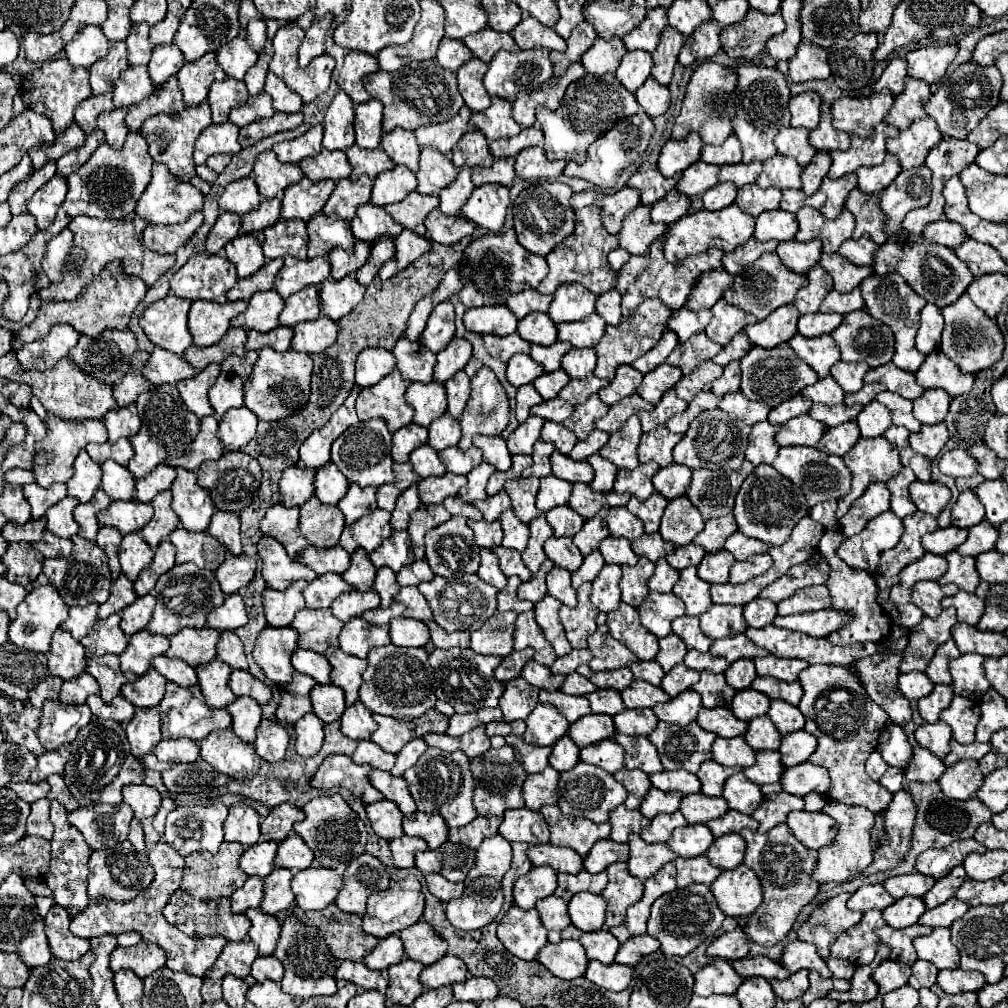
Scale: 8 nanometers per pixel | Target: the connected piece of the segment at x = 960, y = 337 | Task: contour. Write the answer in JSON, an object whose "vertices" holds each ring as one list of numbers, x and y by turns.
{"vertices":[[963,293,955,303,941,309,945,317,945,329,941,337,941,351,963,371,963,373,979,373,993,363,999,361,1003,353,1003,333,995,319,987,317,975,303,969,299,967,293]]}

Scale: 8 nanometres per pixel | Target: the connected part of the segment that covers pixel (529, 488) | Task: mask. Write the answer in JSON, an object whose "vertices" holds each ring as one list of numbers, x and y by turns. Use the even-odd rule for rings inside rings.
{"vertices":[[519,477,519,479,507,481,503,489,511,497,511,507,523,523,531,523,535,517,541,515,539,509,535,507,535,497,537,497,537,489,539,489,537,477,527,477,527,479]]}

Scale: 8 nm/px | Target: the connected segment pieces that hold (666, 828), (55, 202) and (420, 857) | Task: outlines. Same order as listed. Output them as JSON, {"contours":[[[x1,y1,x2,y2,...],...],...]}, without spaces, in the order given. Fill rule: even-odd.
{"contours":[[[679,811,669,813,669,815,659,815,651,821,651,825,647,829,643,829,641,837,647,843,665,843,671,837,673,829,681,827,681,825,687,825,687,821,685,821,683,813,679,813]],[[55,175,47,185,35,191,35,195,27,201,29,213,37,219,39,229,47,229,57,215,59,205,65,201,67,181,61,175]],[[447,841,437,851,427,849,415,853,415,867,419,871,439,873,449,881,465,881,469,869,473,867,473,861,475,861,475,851,451,841]]]}

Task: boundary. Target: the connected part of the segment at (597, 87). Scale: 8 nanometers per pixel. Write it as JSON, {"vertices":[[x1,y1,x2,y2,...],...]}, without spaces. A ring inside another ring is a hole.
{"vertices":[[587,73,567,87,561,105,555,111,549,111,547,107,537,109,535,115,545,135,543,151,547,159,565,159,583,163,587,159,587,147,595,139,607,133,617,121,621,121,623,117,631,117,637,111,639,103,635,101,635,95,623,89,623,85,613,73,605,73,601,77]]}

